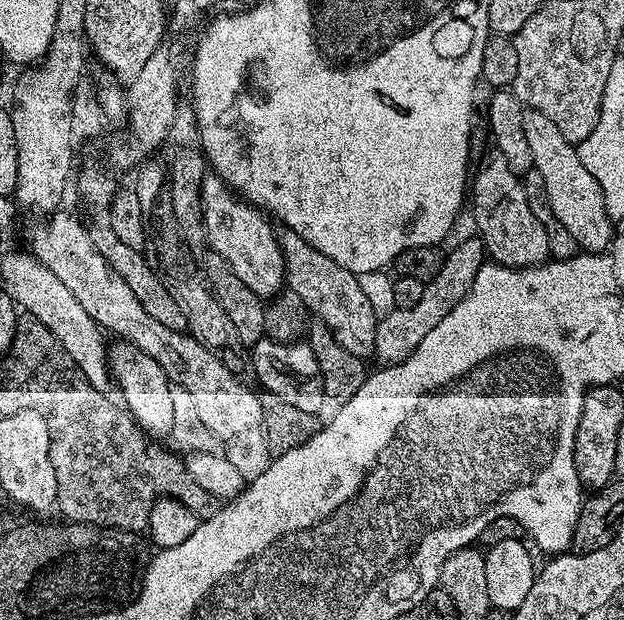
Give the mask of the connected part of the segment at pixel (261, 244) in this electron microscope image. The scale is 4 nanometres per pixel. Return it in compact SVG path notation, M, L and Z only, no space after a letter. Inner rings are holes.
M208 175L200 182L200 213L204 216L207 248L222 255L222 259L230 263L234 275L238 275L254 295L271 299L285 288L284 251L277 230L272 230L273 222L261 210L229 189L220 177Z

